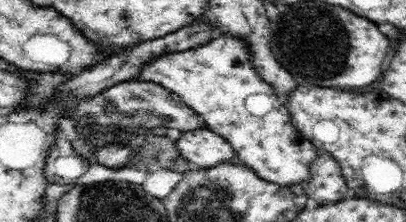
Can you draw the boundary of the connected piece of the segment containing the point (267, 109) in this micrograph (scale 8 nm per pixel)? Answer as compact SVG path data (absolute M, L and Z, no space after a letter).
M220 34L218 38L212 38L211 41L207 42L207 45L202 45L197 47L197 49L189 49L189 51L177 51L177 53L165 53L161 57L149 60L141 70L141 75L139 75L139 80L143 82L153 82L165 87L165 89L170 90L174 94L177 94L184 103L191 107L191 109L197 112L197 115L203 118L205 125L211 131L221 135L235 150L236 157L238 160L241 159L241 163L250 167L261 179L265 181L270 181L271 183L276 183L281 187L291 187L291 185L304 184L307 179L309 179L309 165L313 163L313 159L317 157L317 153L320 151L318 148L313 146L309 140L303 138L300 131L292 124L291 116L289 110L285 106L283 100L277 97L277 93L273 90L273 87L266 83L255 70L253 62L251 62L251 52L249 52L249 44L245 45L245 42L231 34Z

